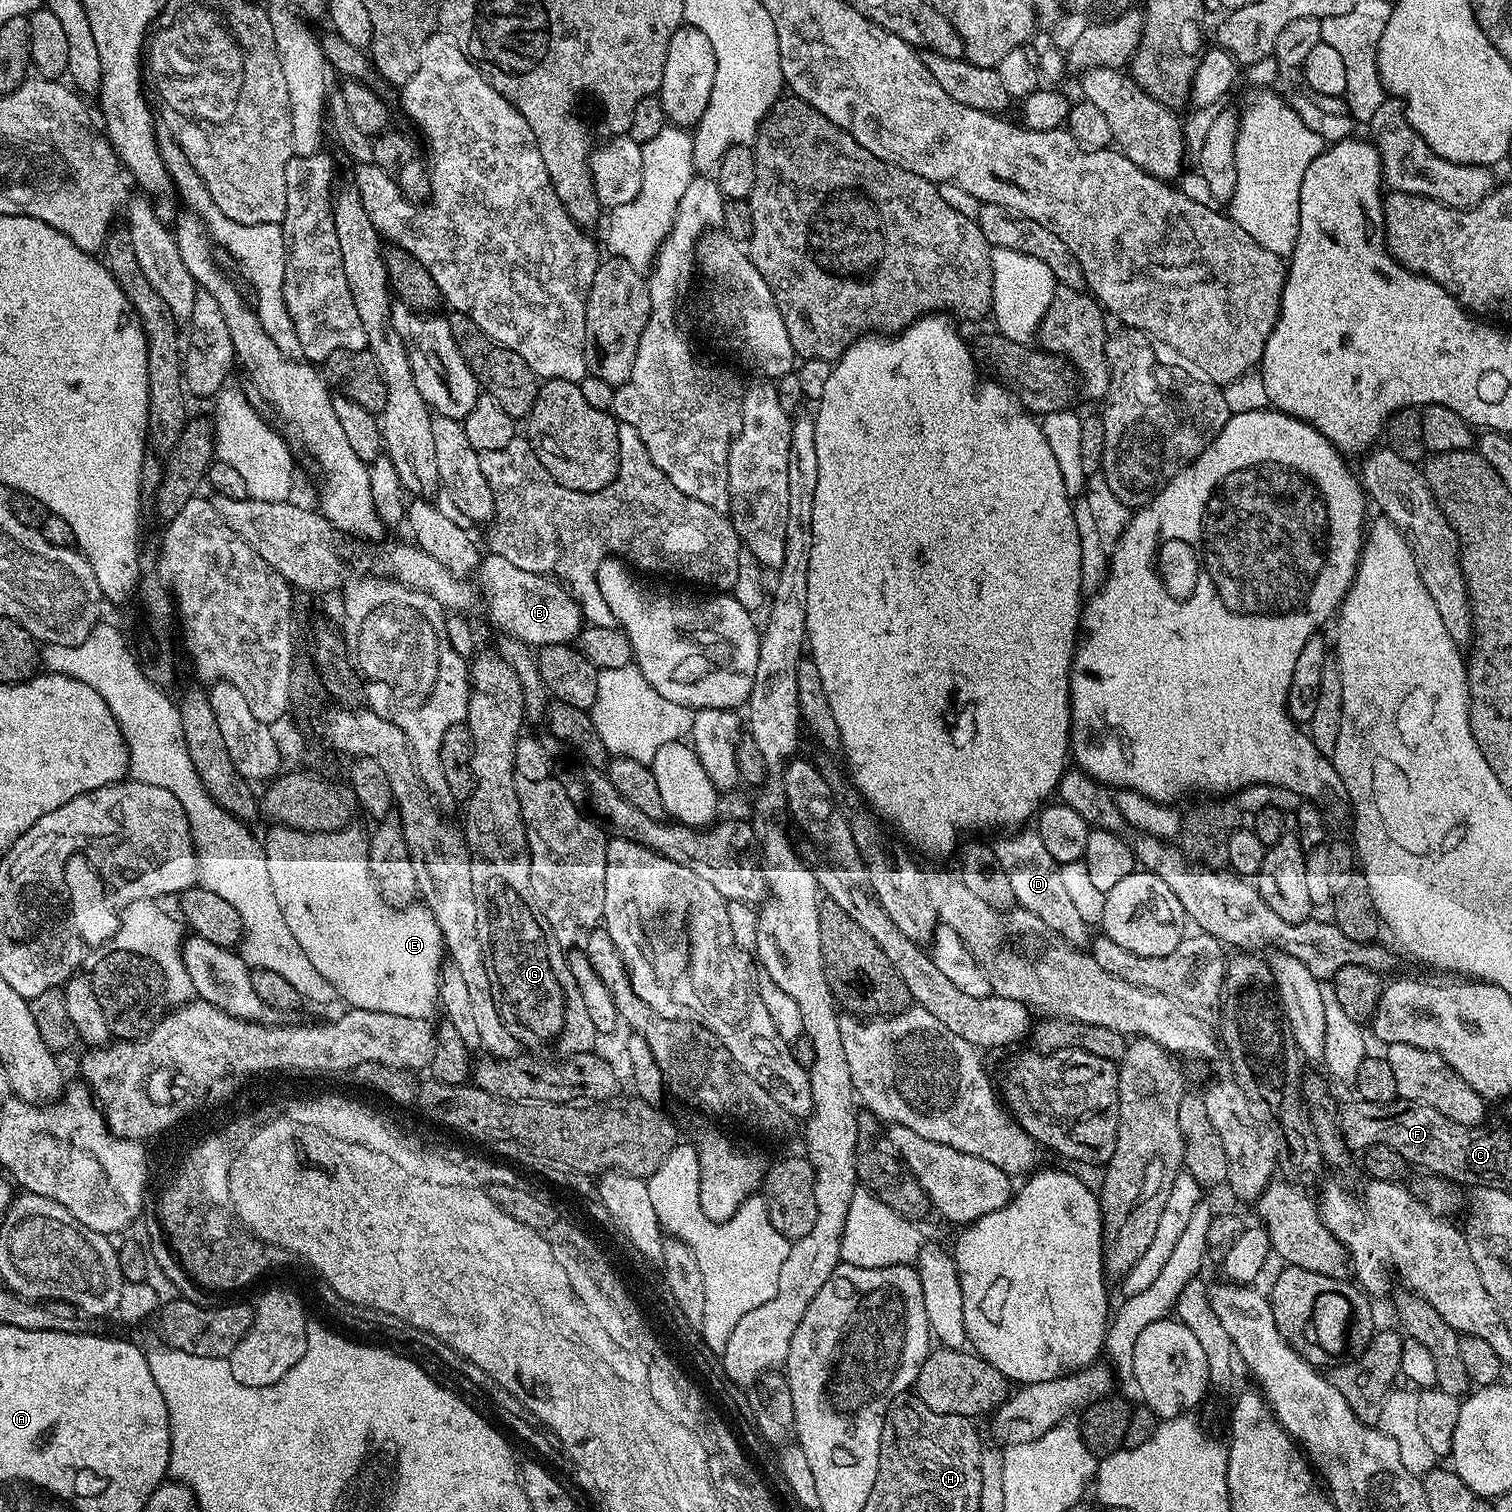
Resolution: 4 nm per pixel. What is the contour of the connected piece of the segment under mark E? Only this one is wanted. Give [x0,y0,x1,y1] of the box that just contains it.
[262,826,446,1020]

